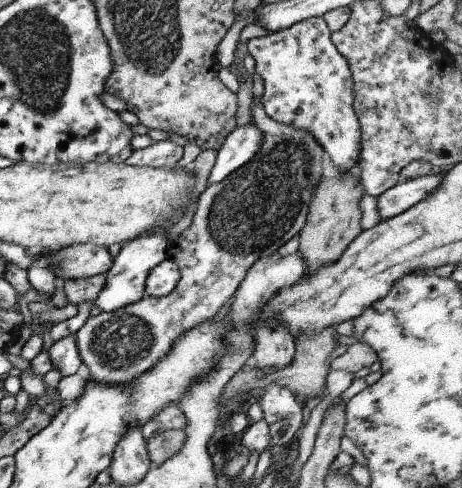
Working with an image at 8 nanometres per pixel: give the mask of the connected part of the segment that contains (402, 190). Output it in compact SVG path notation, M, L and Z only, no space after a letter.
M432 171L421 178L396 182L376 197L377 216L385 220L411 208L421 198L425 198L433 188L437 188L437 184L441 184L441 175L442 171Z

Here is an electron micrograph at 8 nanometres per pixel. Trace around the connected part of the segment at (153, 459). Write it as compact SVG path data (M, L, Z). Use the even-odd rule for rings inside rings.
M165 429L155 431L146 440L147 454L150 460L150 468L159 468L162 462L175 456L185 442L183 429Z

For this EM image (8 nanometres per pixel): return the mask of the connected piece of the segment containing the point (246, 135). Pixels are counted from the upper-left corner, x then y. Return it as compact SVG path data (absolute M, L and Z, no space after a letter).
M253 120L245 126L237 126L225 136L216 150L213 166L206 184L217 184L236 168L245 166L261 146L261 130Z

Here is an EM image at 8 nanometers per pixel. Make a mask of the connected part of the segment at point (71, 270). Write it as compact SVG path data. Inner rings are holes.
M89 243L65 246L60 250L45 249L44 258L39 258L55 278L62 280L77 280L106 273L112 263L106 248Z

